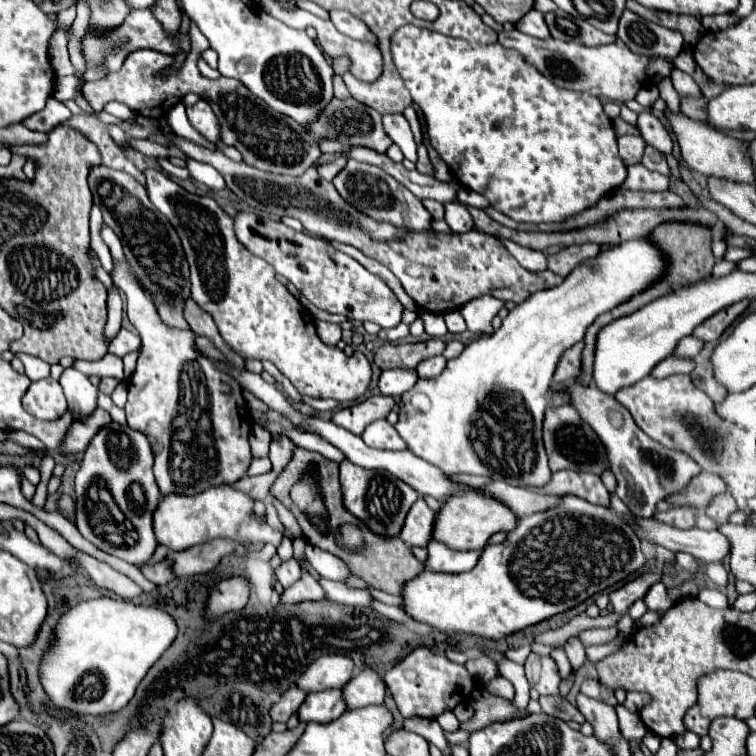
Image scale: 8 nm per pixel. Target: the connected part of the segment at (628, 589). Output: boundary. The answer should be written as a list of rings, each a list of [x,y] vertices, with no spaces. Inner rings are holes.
[[[646,572],[646,574],[640,574],[638,578],[634,578],[632,582],[626,582],[622,588],[610,592],[610,602],[612,602],[612,608],[616,614],[626,614],[628,608],[646,596],[646,592],[650,590],[652,584],[656,584],[660,580],[660,574],[658,572]]]

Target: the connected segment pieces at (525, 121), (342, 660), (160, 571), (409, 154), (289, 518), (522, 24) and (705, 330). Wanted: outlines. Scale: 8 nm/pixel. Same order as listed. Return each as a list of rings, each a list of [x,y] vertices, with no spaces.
[[[402,26],[392,36],[392,56],[394,56],[396,68],[400,70],[404,82],[406,82],[406,88],[410,90],[414,102],[422,108],[422,112],[426,116],[430,142],[438,150],[442,160],[450,166],[452,176],[460,184],[464,184],[466,188],[484,194],[490,200],[492,208],[504,212],[512,220],[516,220],[516,222],[560,222],[560,220],[564,220],[564,218],[568,218],[572,214],[578,214],[578,212],[594,206],[602,196],[616,190],[624,182],[626,166],[622,164],[622,160],[618,156],[618,144],[616,144],[616,134],[614,134],[614,128],[612,128],[612,120],[604,114],[602,102],[596,96],[590,96],[590,94],[578,94],[578,92],[572,92],[572,90],[556,88],[534,66],[524,62],[518,52],[506,50],[500,44],[482,46],[478,42],[466,42],[466,40],[450,38],[450,36],[444,36],[444,34],[426,30],[426,28]]]
[[[320,656],[306,668],[306,672],[300,674],[296,686],[308,694],[342,688],[350,680],[352,666],[352,660],[346,656]]]
[[[162,560],[162,562],[156,564],[156,566],[142,566],[142,574],[144,574],[150,582],[154,582],[156,586],[164,586],[164,584],[168,584],[168,582],[174,578],[174,574],[170,572],[170,568],[168,568],[166,564],[168,564],[168,562]]]
[[[388,114],[388,116],[382,118],[382,122],[384,122],[386,134],[394,140],[394,144],[400,146],[404,158],[418,160],[418,156],[416,156],[416,142],[414,142],[414,136],[412,136],[408,120],[402,114]]]
[[[274,498],[274,506],[276,506],[276,512],[278,512],[278,516],[280,516],[280,522],[282,522],[284,526],[288,526],[296,536],[300,536],[300,526],[296,524],[294,514],[290,514],[290,510],[286,510],[286,506],[282,506],[276,498]]]
[[[530,10],[528,14],[524,14],[518,22],[516,22],[516,28],[528,36],[534,36],[534,38],[550,38],[550,32],[548,32],[548,26],[544,22],[544,14],[538,12],[538,10]]]
[[[750,300],[746,302],[736,302],[734,306],[728,306],[726,310],[720,310],[718,314],[706,318],[706,322],[698,324],[698,328],[694,328],[694,336],[702,338],[704,342],[714,342],[722,336],[722,332],[748,308]]]

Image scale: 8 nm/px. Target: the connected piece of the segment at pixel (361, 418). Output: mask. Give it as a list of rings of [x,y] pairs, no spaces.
[[[382,394],[370,396],[360,404],[332,412],[332,422],[336,426],[342,426],[342,428],[350,430],[352,434],[360,436],[362,430],[366,430],[368,424],[386,418],[390,414],[390,410],[394,408],[394,404],[396,402],[394,402],[392,396],[382,396]]]

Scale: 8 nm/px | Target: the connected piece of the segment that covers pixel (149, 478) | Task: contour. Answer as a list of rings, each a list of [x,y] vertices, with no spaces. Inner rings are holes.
[[[98,430],[98,434],[94,434],[90,446],[82,456],[80,470],[76,472],[76,502],[78,502],[76,528],[80,530],[80,534],[92,544],[96,544],[100,550],[114,554],[134,566],[140,566],[154,554],[156,548],[156,538],[152,532],[152,512],[158,504],[158,498],[160,498],[160,490],[154,478],[154,454],[148,438],[138,430]],[[98,480],[106,484],[106,490],[112,494],[118,508],[126,516],[130,516],[130,522],[134,524],[140,538],[140,542],[136,542],[132,548],[116,548],[94,534],[86,516],[86,492]]]

